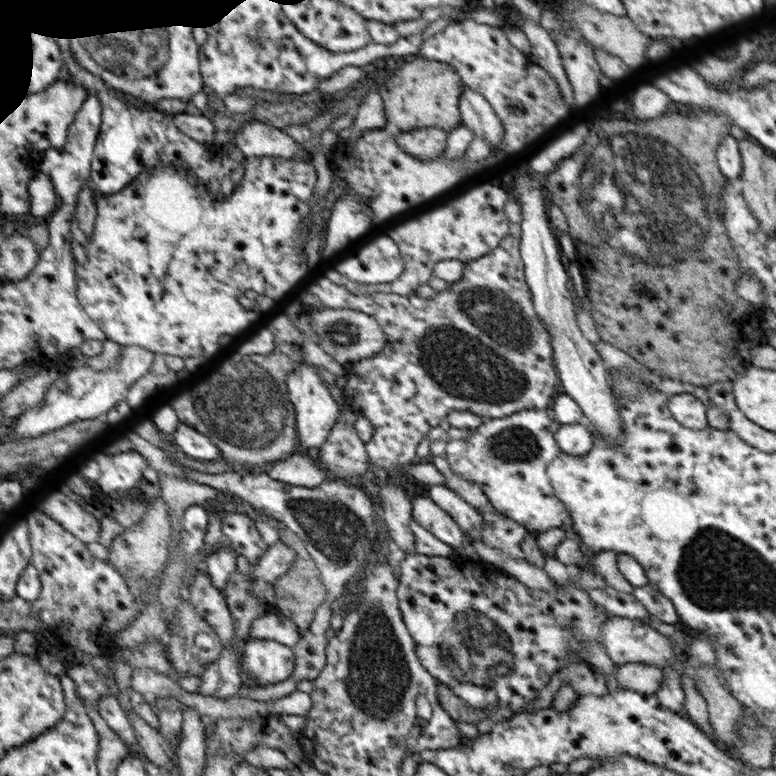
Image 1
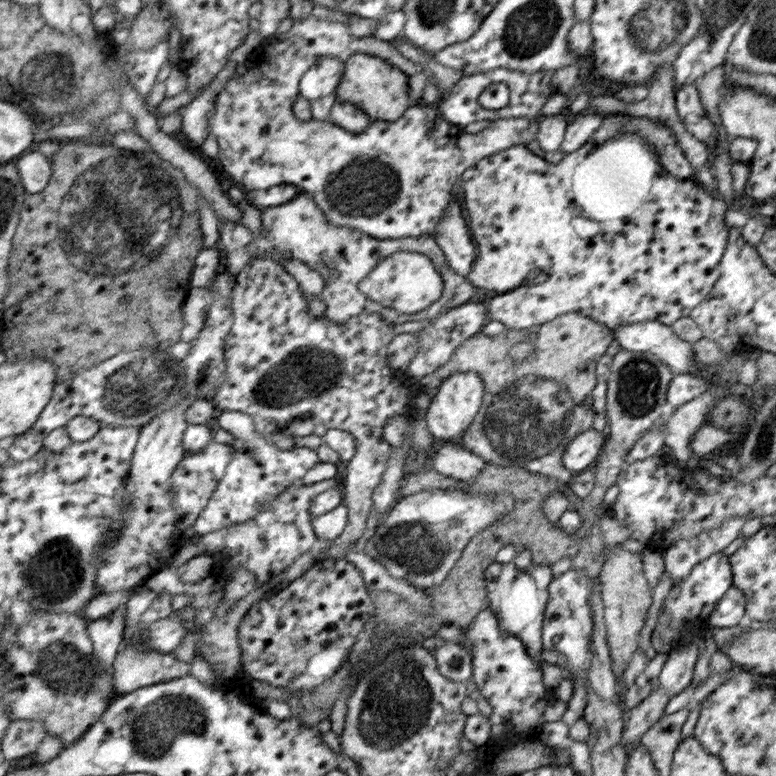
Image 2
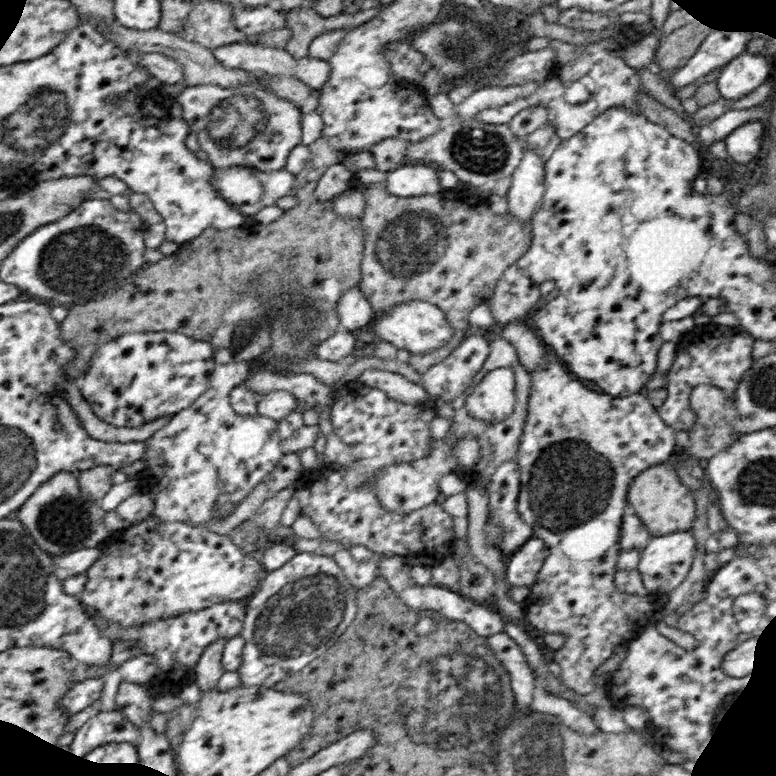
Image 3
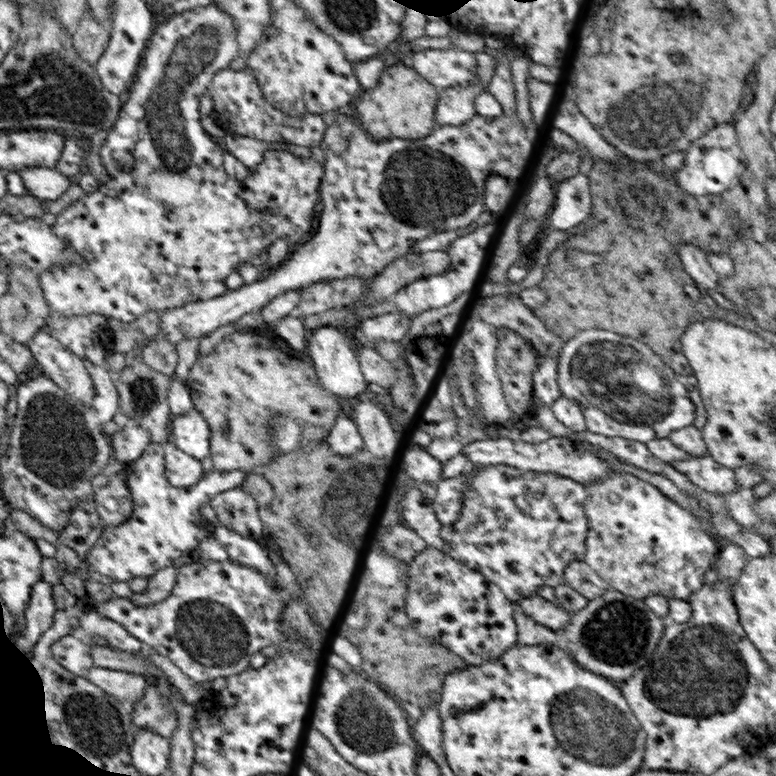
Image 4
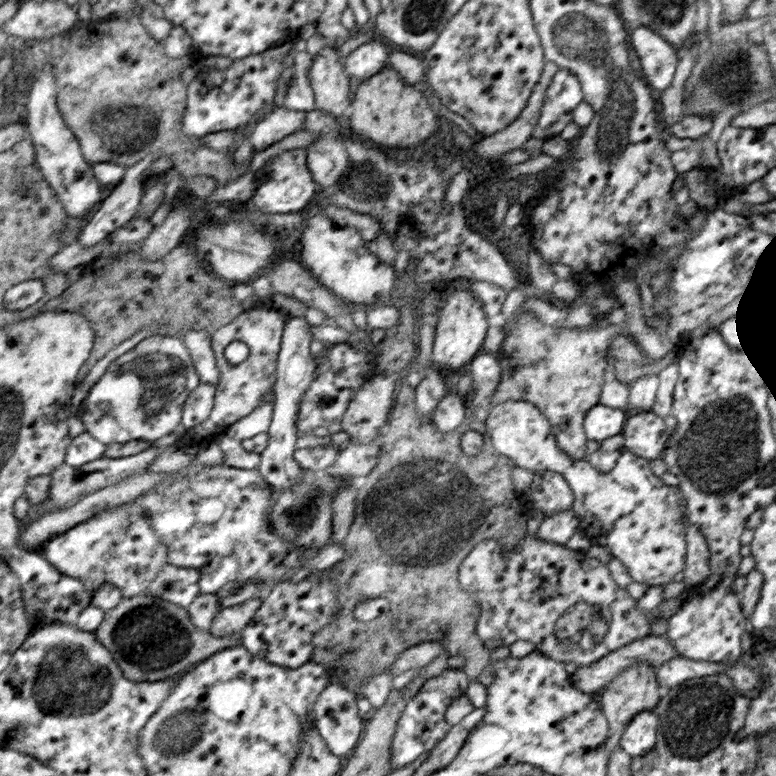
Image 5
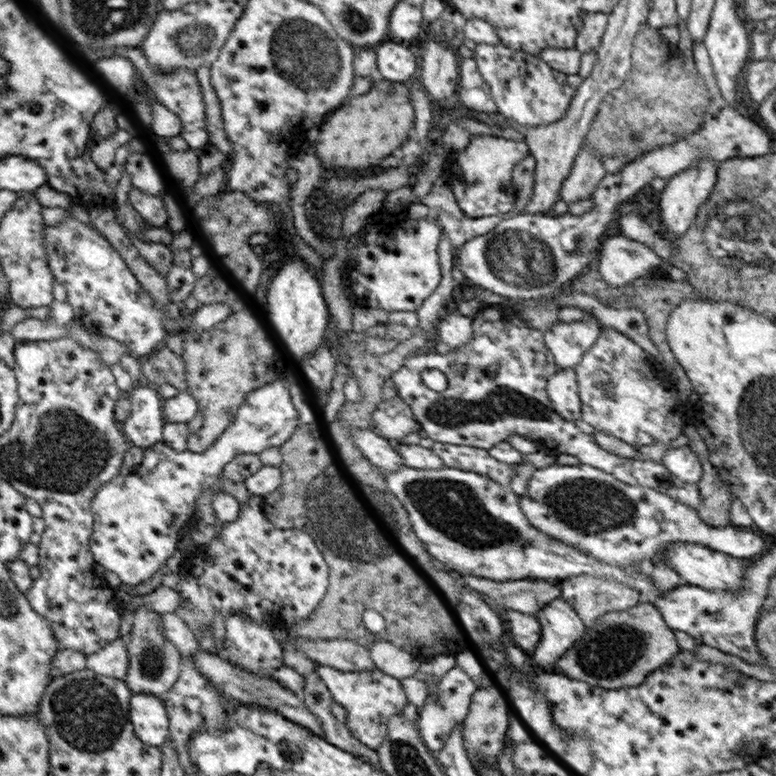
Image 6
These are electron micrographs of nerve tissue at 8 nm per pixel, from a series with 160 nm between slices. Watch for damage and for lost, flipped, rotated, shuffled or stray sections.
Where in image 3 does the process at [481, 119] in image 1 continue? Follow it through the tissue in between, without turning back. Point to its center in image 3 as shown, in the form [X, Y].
[665, 562]

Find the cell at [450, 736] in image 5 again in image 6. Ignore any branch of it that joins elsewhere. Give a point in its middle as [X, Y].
[235, 683]

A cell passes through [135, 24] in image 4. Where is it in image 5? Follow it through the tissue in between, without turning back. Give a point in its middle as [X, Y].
[658, 59]

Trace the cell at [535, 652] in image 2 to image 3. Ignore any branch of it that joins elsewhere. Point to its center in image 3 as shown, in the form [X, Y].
[248, 190]

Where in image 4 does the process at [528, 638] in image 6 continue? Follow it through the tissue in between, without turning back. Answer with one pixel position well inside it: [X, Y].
[553, 615]

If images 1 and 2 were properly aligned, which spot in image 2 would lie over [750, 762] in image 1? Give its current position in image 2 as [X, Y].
[23, 764]

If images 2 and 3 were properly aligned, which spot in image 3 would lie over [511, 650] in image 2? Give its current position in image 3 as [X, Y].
[189, 177]

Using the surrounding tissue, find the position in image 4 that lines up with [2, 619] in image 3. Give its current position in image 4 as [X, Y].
[737, 661]

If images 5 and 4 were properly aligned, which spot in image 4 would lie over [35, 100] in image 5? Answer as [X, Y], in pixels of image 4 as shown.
[730, 96]

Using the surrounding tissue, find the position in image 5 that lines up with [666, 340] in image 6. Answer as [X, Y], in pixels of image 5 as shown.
[103, 336]

